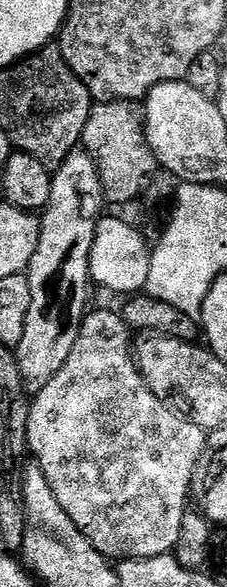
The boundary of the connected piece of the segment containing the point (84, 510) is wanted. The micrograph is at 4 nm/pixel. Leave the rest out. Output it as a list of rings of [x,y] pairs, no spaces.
[[[112,310],[89,311],[84,317],[82,328],[78,340],[75,341],[74,349],[70,352],[70,357],[66,359],[66,364],[62,364],[62,369],[58,371],[58,376],[46,384],[46,388],[35,391],[28,408],[28,448],[31,457],[42,468],[54,496],[58,496],[58,504],[66,512],[66,516],[80,529],[82,536],[90,540],[90,544],[109,560],[123,560],[125,558],[149,558],[150,556],[162,556],[171,554],[178,544],[178,532],[182,532],[182,516],[189,513],[190,495],[192,492],[192,477],[196,471],[196,465],[202,460],[206,452],[209,431],[203,430],[198,424],[190,420],[181,418],[142,380],[139,368],[136,367],[134,357],[134,334],[128,329],[121,313]]]

